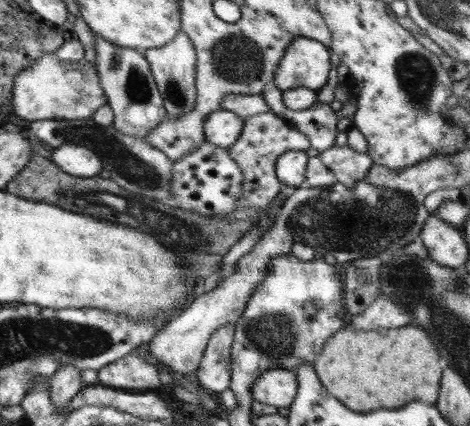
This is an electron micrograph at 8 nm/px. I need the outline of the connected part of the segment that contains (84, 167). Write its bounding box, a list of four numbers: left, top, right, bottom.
[47,143,102,177]

